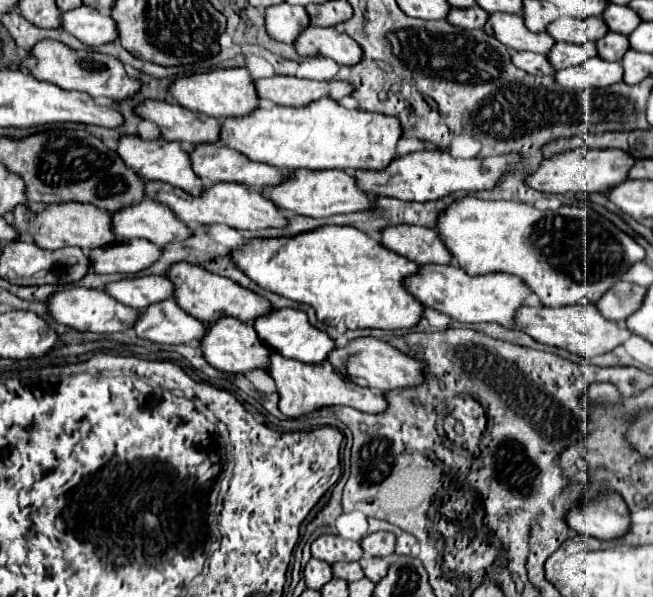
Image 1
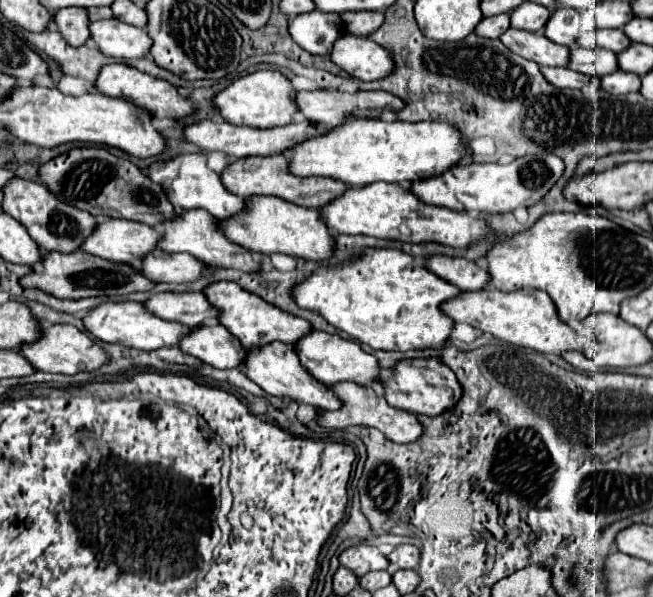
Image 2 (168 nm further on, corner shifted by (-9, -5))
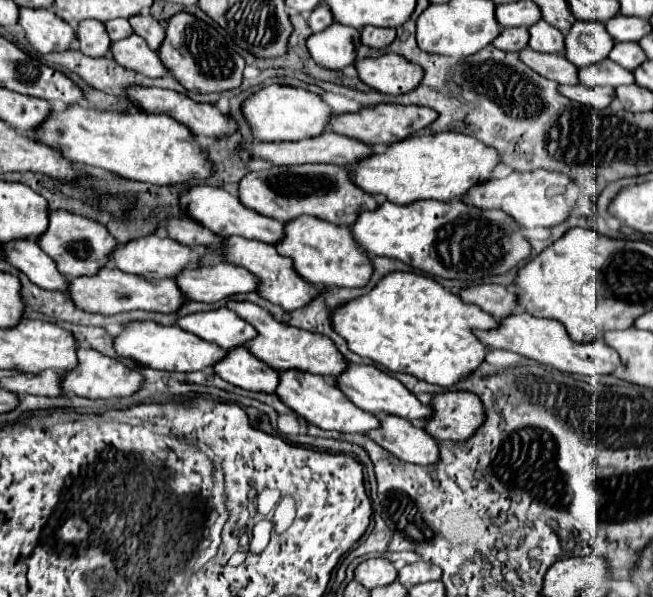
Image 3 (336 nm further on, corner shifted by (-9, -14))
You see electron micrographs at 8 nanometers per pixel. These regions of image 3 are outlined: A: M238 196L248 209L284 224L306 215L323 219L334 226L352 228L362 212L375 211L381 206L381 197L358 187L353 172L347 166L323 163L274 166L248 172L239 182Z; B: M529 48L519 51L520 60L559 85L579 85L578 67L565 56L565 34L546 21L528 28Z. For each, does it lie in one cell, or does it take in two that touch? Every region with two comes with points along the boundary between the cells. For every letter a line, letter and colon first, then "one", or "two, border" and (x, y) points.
A: one
B: two, border (528, 48), (539, 53), (564, 55)

